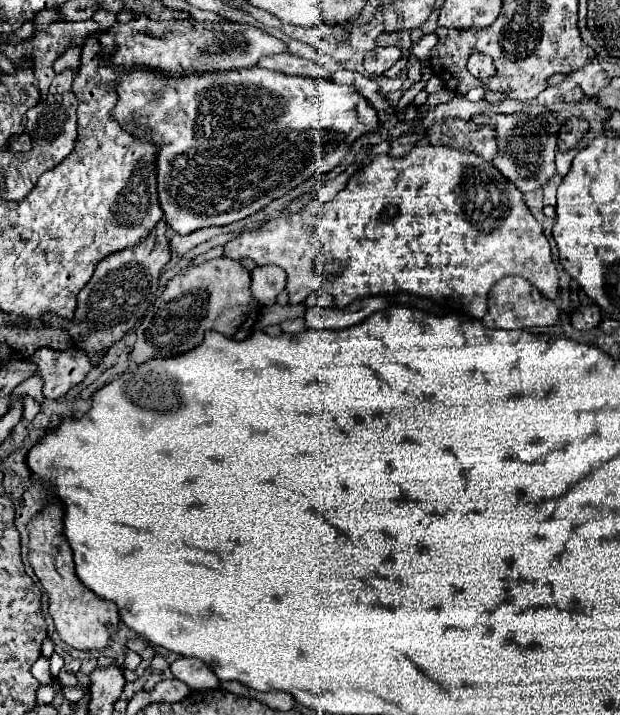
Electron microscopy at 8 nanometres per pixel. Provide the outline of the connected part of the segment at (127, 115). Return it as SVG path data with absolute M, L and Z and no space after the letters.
M133 65L131 69L117 67L117 77L119 83L115 85L117 91L117 103L113 107L111 117L125 127L125 131L153 141L157 145L157 195L159 195L159 205L165 213L165 221L171 225L175 233L187 235L191 231L197 231L201 227L211 227L211 225L231 225L237 223L263 207L267 207L271 201L283 197L303 181L315 177L315 175L325 175L333 171L349 153L351 145L365 133L375 133L379 131L379 117L375 107L351 85L339 85L329 79L315 79L315 77L295 77L295 75L285 75L285 73L275 73L259 67L251 69L241 69L241 71L217 71L209 75L169 75L161 71L153 71L149 67L137 67Z

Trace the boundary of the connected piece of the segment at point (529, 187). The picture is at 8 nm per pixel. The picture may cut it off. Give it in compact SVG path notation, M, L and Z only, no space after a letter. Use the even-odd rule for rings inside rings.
M547 111L485 117L485 123L491 123L497 127L499 155L493 161L493 165L523 193L545 187L547 181L555 175L557 137L549 135L549 121L553 121L553 115ZM533 117L537 117L537 119L533 119Z

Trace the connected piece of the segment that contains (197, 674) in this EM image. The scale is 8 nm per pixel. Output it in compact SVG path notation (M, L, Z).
M181 657L177 661L171 663L171 673L187 683L191 689L199 689L199 691L209 691L209 689L219 689L219 679L217 675L211 671L211 667L207 663L203 663L201 659L195 657Z

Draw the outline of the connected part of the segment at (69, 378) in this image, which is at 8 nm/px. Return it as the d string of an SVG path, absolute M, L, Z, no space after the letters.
M43 347L37 349L29 361L37 365L35 375L43 379L43 395L47 399L65 397L67 391L79 385L91 371L91 361L81 349L55 351Z

